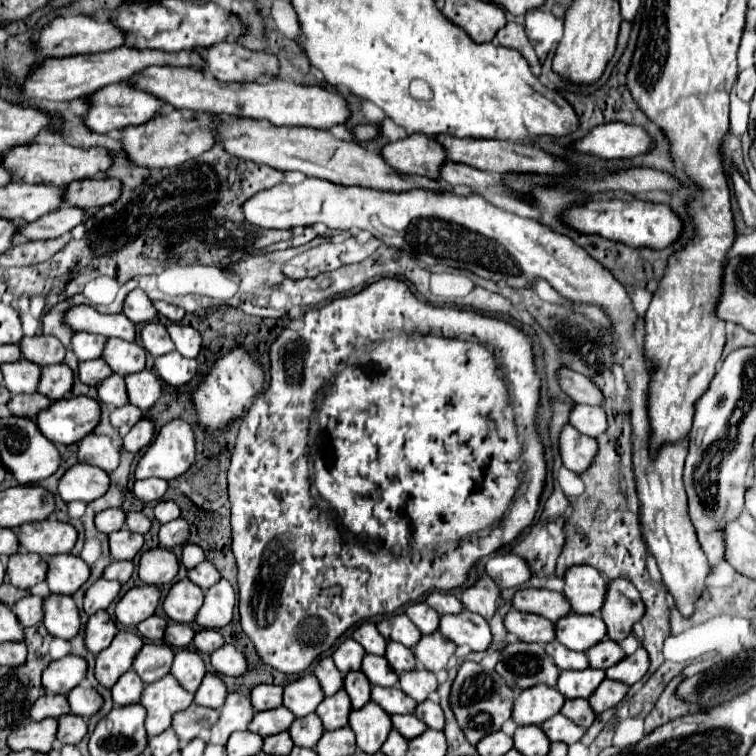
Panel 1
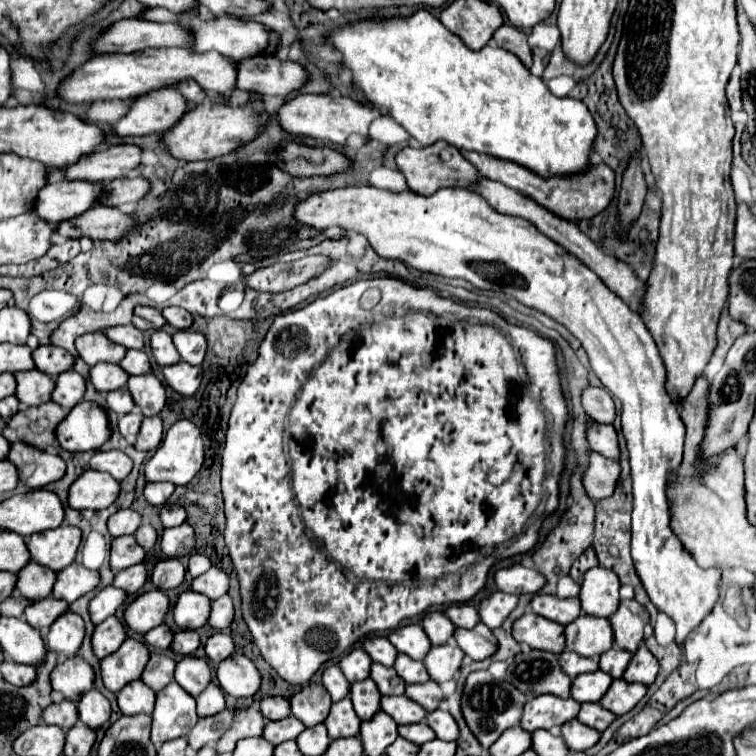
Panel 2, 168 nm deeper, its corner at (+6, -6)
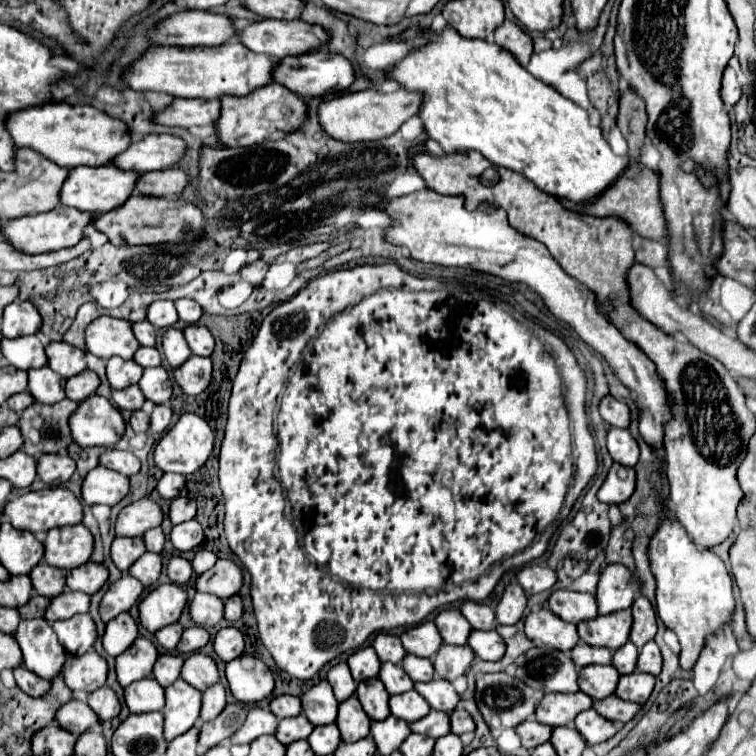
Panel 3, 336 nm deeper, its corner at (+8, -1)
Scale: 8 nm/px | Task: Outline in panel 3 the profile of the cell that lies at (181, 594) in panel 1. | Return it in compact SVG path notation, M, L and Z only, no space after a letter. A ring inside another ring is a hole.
M197 592L189 602L189 616L197 626L215 626L223 620L223 600Z

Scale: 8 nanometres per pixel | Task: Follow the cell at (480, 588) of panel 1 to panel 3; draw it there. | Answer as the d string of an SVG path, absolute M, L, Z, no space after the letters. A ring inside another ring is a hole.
M509 584L495 606L495 620L499 624L515 624L523 616L527 606L527 596L517 584Z

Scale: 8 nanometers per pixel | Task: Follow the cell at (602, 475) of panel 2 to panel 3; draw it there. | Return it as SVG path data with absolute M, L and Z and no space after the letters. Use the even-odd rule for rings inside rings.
M613 462L605 482L597 492L597 498L605 504L621 504L625 502L625 498L629 498L629 494L633 494L633 488L635 488L635 470L629 466L621 466L619 462Z

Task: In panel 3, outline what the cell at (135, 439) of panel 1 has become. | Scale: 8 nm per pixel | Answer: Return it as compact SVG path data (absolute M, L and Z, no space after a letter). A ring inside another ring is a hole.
M167 404L155 406L155 410L153 410L153 414L151 414L149 432L151 432L151 434L161 434L161 432L165 432L167 426L169 426L169 422L171 422L171 416L173 416L171 406L167 406Z

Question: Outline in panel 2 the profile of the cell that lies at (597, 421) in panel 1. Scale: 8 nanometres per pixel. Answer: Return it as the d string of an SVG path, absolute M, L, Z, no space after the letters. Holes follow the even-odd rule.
M591 423L587 431L587 439L593 451L597 451L603 457L619 461L621 451L619 451L619 439L617 431L613 425L601 425L601 423Z

